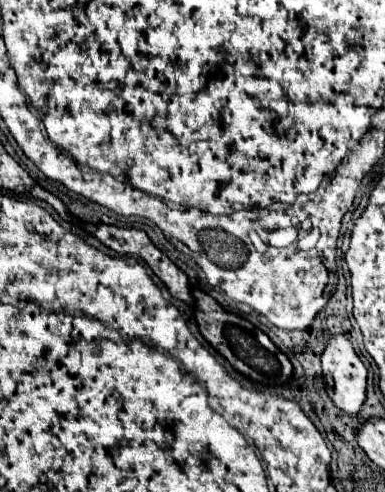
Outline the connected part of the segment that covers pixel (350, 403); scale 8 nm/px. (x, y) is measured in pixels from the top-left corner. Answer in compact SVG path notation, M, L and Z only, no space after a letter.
M343 335L331 337L329 345L325 347L325 351L321 355L321 363L323 363L325 389L327 389L327 395L331 397L333 405L337 409L341 409L343 413L357 417L363 409L365 399L367 399L367 393L365 393L365 389L367 389L367 367L361 363L361 359L353 351L351 343Z

